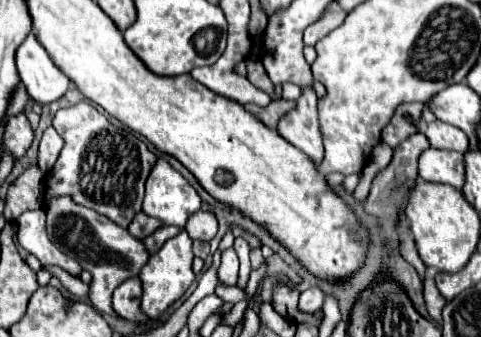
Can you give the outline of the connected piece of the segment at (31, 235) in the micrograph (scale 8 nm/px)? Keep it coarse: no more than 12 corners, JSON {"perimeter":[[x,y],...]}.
{"perimeter":[[29,210],[17,218],[19,244],[43,266],[59,266],[71,276],[81,266],[47,236],[45,212]]}

